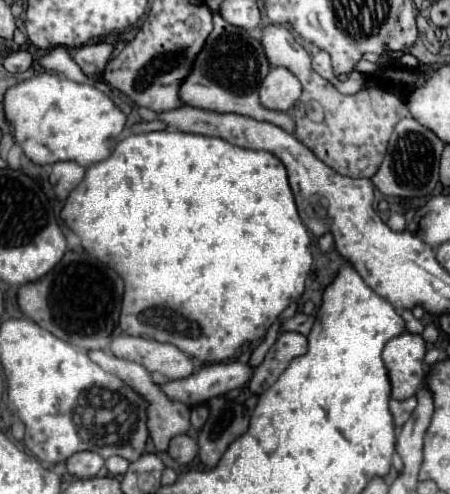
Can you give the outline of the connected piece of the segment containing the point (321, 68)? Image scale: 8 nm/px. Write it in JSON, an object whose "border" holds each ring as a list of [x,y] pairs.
{"border":[[[318,51],[314,57],[312,57],[312,69],[318,73],[318,75],[322,75],[326,81],[330,81],[330,83],[338,83],[338,79],[334,77],[334,73],[332,73],[332,65],[330,65],[330,55],[326,53],[326,51]]]}

